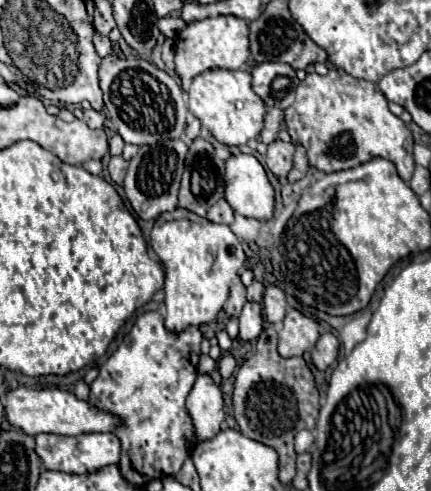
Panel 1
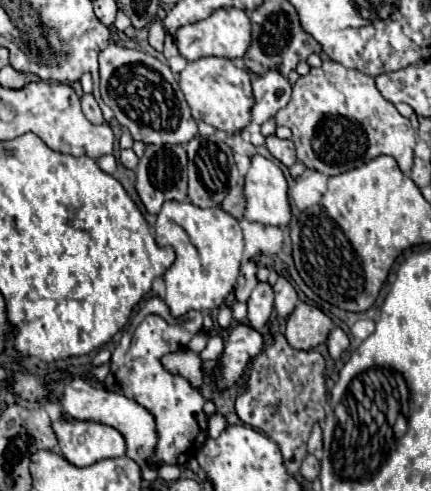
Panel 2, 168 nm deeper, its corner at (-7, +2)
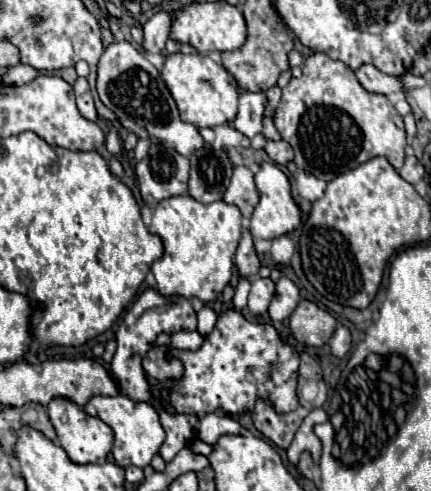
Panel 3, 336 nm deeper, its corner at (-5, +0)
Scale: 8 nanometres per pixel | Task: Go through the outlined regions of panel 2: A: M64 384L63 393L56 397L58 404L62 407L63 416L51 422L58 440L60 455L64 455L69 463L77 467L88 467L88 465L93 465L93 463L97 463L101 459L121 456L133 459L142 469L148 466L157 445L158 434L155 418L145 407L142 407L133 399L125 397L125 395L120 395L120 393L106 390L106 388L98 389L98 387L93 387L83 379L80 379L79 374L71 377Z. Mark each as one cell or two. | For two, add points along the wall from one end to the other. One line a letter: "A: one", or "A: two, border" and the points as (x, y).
A: two, border (63, 416), (81, 420), (94, 420), (112, 426), (124, 439), (125, 455)

